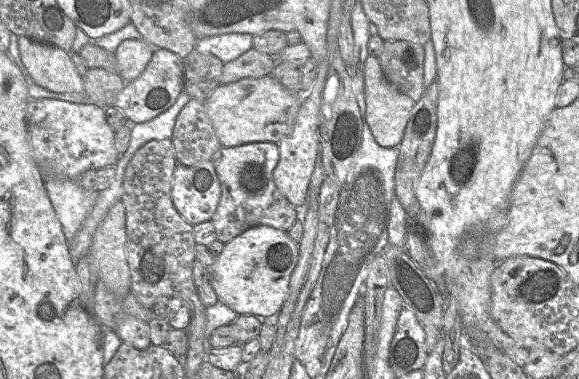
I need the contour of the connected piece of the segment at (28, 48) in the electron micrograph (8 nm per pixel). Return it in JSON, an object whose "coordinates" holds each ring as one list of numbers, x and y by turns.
{"coordinates":[[25,36,18,37,18,46,21,60,37,85,57,93,85,93,69,52]]}

